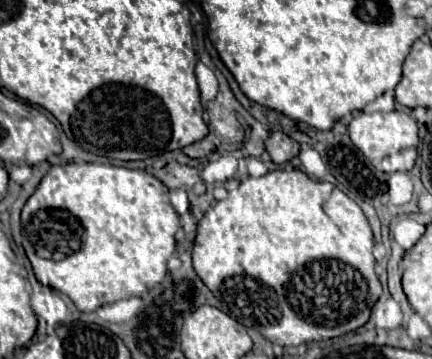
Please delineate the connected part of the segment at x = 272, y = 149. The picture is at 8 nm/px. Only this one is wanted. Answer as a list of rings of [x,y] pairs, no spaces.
[[[274,131],[270,133],[268,141],[266,141],[266,151],[270,153],[274,163],[286,163],[290,159],[294,159],[300,153],[300,143],[294,141],[292,137],[288,137],[286,133]]]

